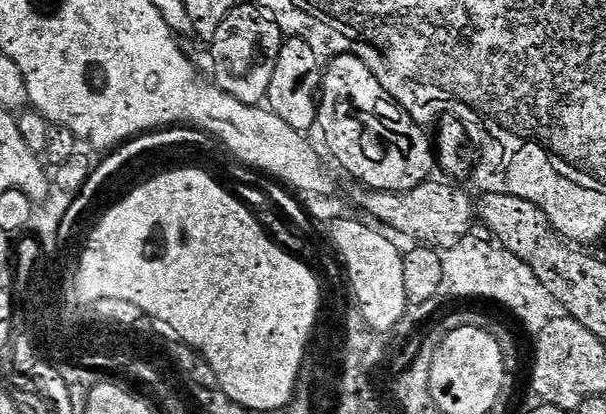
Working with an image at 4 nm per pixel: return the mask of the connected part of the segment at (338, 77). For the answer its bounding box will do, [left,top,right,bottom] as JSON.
[319,56,438,192]

